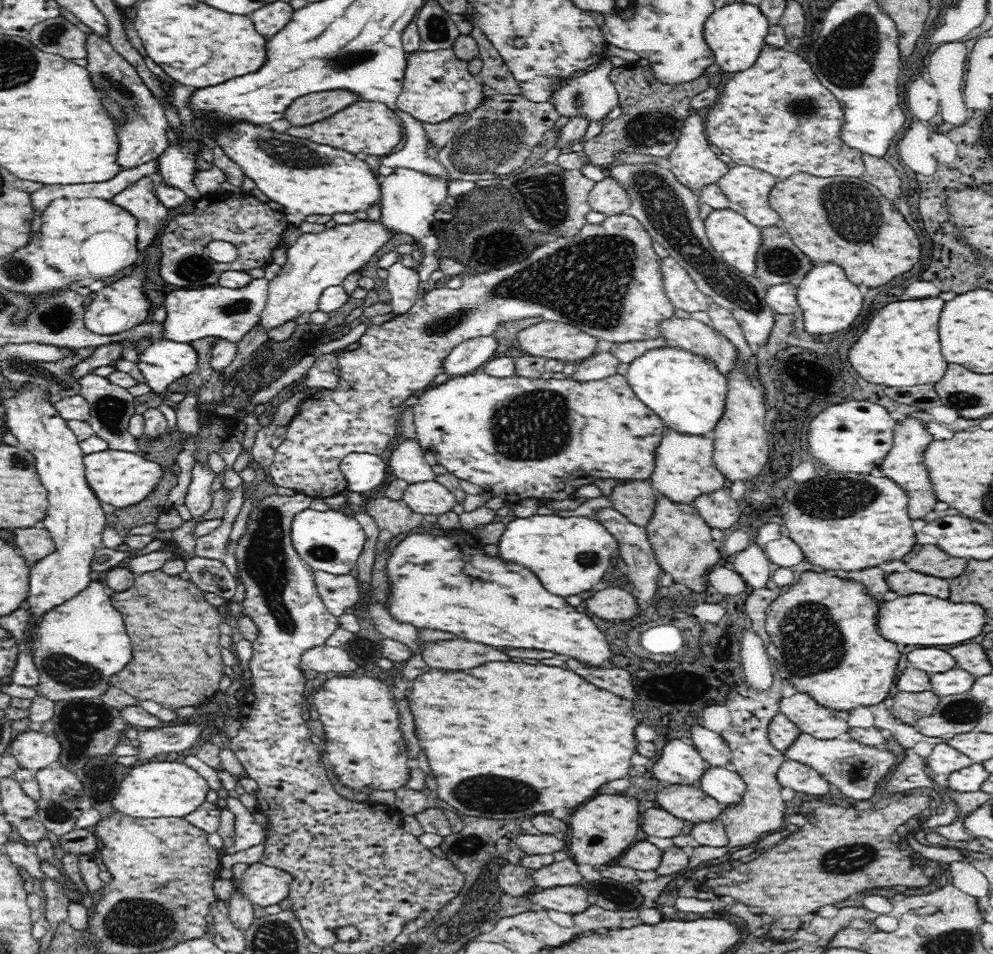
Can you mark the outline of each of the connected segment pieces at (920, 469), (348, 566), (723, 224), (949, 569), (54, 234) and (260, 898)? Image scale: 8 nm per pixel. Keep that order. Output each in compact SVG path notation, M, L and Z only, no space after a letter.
M910 416L896 423L893 432L893 445L879 467L884 477L892 479L908 495L908 511L912 520L924 519L933 512L938 501L924 464L924 450L932 442L932 435L926 429L925 423Z
M306 508L296 514L291 525L291 542L297 554L302 557L312 571L323 570L330 574L350 574L363 554L366 536L362 526L353 516L340 509L326 512Z
M731 208L713 210L703 223L711 246L724 262L756 277L756 254L762 244L760 227Z
M922 546L920 552L906 562L910 570L928 574L928 576L938 576L938 578L954 578L960 576L966 568L966 560L964 558L954 558L948 556L944 550L940 550L938 546Z
M84 198L84 200L52 200L41 215L42 228L39 232L42 234L41 247L44 251L44 263L54 264L58 272L62 272L65 280L74 280L73 283L82 282L88 276L94 280L114 276L122 268L128 268L130 264L136 262L138 258L137 247L137 217L128 210L118 208L112 200L98 200L98 198Z
M259 861L245 870L240 889L252 904L266 907L282 902L294 885L294 878L289 872Z

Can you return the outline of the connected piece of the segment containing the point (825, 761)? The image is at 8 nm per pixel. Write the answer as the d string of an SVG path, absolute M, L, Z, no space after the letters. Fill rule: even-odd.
M802 732L794 740L794 744L783 751L783 754L790 760L812 767L819 775L822 775L824 780L828 780L832 786L838 786L838 790L842 790L846 796L856 798L856 800L872 798L878 782L884 778L884 775L896 762L896 755L882 747L870 748L870 745L860 744L852 739L847 741L838 738L820 740L811 734ZM870 760L872 760L871 767ZM868 768L871 768L872 771L876 770L876 772L867 776L858 776L860 770L868 770Z

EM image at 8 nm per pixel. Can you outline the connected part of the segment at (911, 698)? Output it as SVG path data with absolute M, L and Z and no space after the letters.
M931 690L902 692L893 697L891 713L902 723L914 725L922 717L930 716L938 706L939 696Z

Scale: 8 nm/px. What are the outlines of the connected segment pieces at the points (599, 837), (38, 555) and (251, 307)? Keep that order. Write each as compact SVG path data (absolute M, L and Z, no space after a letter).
M600 794L582 804L570 818L570 849L577 864L590 864L595 868L613 864L634 842L640 830L638 800L630 796Z
M40 525L14 530L14 544L18 546L22 556L30 564L54 553L53 539L49 532Z
M262 277L252 279L242 288L215 285L173 290L165 295L165 301L162 304L167 312L167 318L163 323L164 339L189 343L206 336L219 336L219 338L237 343L261 320L260 316L267 301L268 289L269 281Z

